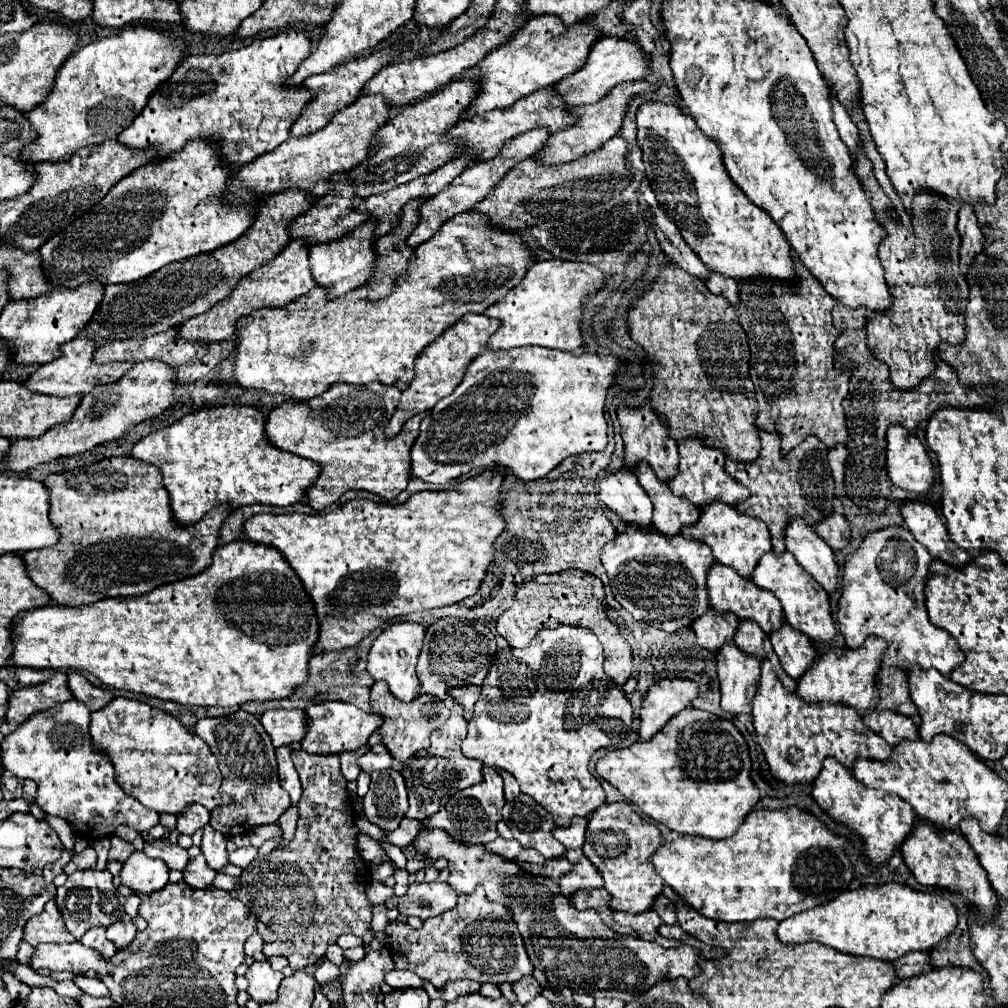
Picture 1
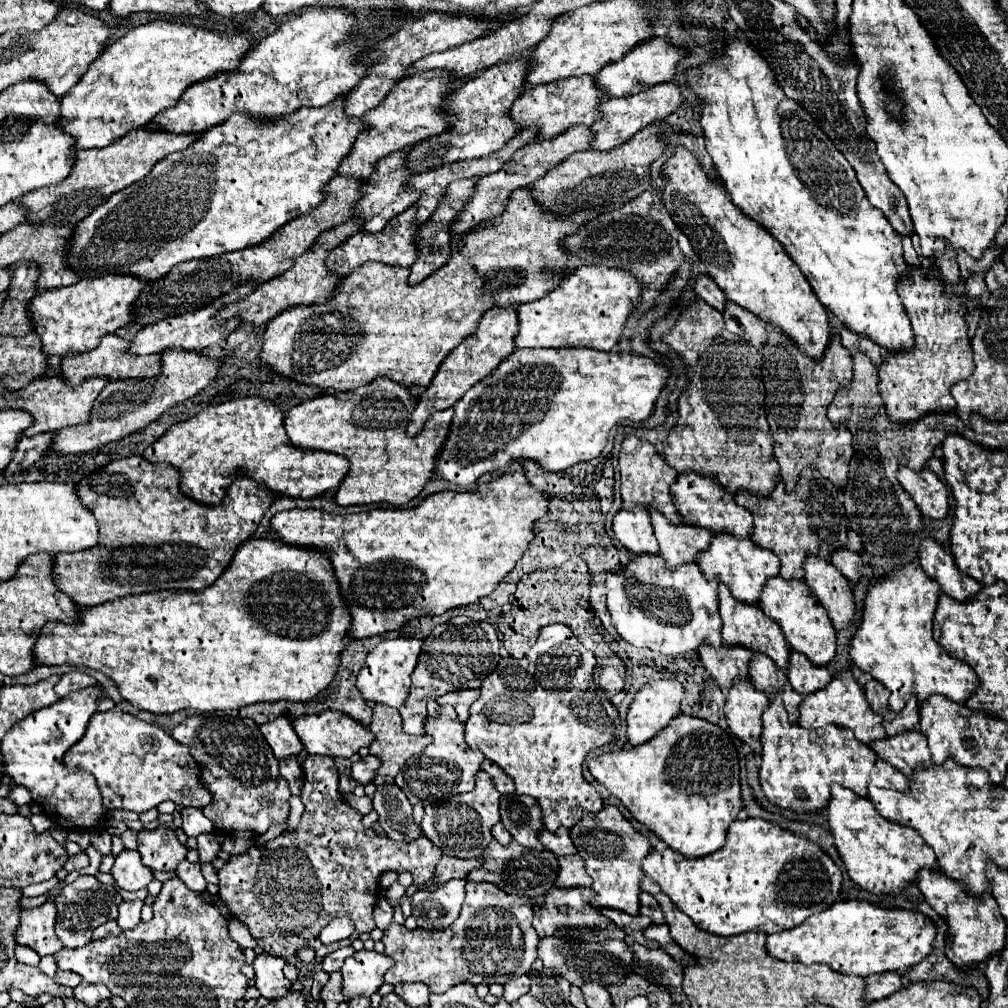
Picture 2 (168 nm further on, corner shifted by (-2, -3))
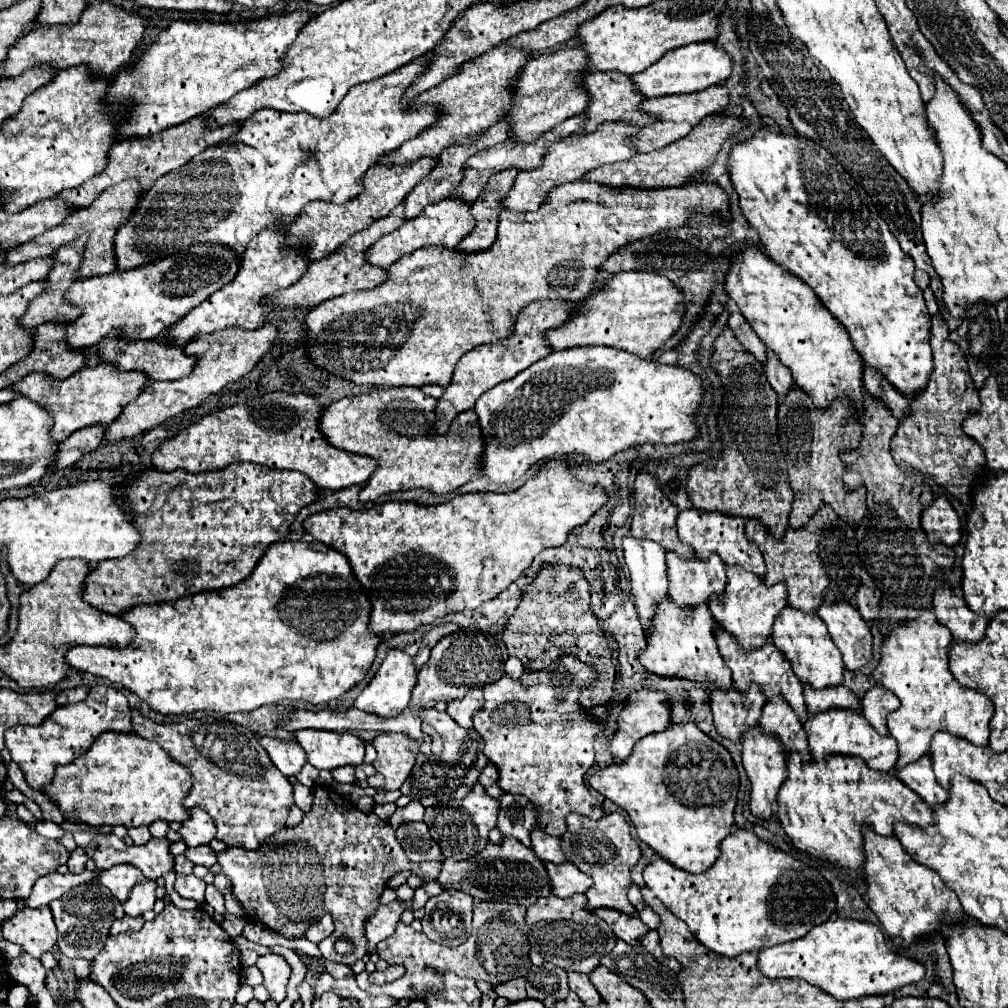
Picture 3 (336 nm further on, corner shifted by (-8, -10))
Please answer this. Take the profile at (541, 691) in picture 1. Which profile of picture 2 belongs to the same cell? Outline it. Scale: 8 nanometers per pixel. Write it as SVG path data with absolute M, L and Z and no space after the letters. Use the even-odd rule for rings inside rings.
M548 624L548 626L544 626L544 628L540 630L540 636L538 636L536 644L530 648L530 652L528 652L522 660L516 660L516 658L502 658L502 660L498 662L498 668L496 668L490 676L486 676L486 680L482 682L482 688L480 688L480 698L472 704L472 708L470 708L470 718L466 720L466 742L468 742L468 746L470 746L470 748L476 748L476 750L480 750L480 752L484 752L484 756L486 756L488 760L496 762L496 764L514 780L516 792L518 792L518 794L530 794L530 796L534 796L534 798L540 802L540 808L542 808L542 822L544 822L544 828L550 830L550 832L558 830L560 826L572 828L572 824L576 824L576 822L582 818L582 814L586 814L586 812L598 812L598 810L604 806L604 804L602 804L602 798L600 798L600 794L594 790L594 786L588 786L588 782L584 780L584 776L582 776L582 762L584 762L584 756L586 756L590 750L596 750L596 748L608 744L608 742L614 740L616 736L618 736L618 738L624 738L624 732L626 732L626 726L620 722L618 710L610 704L606 692L600 690L600 696L598 696L598 692L594 690L594 688L598 688L596 682L594 682L594 678L592 678L594 666L596 666L594 654L592 654L590 650L586 650L586 648L580 644L580 640L572 634L572 630L570 630L568 626L564 626L564 624Z

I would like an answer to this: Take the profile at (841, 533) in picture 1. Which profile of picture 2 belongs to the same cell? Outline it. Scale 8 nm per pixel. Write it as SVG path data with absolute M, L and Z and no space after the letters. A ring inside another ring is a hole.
M848 548L834 552L830 562L842 572L842 576L846 576L846 580L858 582L862 578L862 558L858 554L850 552Z

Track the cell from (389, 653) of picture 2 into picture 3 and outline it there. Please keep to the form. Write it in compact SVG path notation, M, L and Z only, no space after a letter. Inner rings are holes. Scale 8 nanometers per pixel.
M390 649L382 665L378 667L376 675L372 677L372 681L362 689L362 693L354 701L354 707L366 713L376 713L380 717L396 717L408 705L410 693L416 687L416 683L418 683L418 669L414 665L412 655L400 649Z

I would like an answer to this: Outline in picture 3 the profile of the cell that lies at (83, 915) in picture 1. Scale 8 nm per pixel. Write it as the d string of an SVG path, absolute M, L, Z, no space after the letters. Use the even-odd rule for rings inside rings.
M94 885L72 887L66 895L52 901L50 909L58 927L58 949L62 951L62 955L70 959L76 959L76 957L94 959L104 947L110 925L116 919L124 917L122 903L118 899L112 899L112 893L100 885L98 887Z

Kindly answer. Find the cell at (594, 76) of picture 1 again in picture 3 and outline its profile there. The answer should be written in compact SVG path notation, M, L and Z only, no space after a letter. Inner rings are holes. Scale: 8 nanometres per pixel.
M704 41L704 43L684 45L674 51L668 51L668 55L658 59L642 73L632 75L630 79L636 91L640 91L646 99L650 99L650 97L664 97L672 93L692 93L692 91L708 89L728 79L730 73L732 73L732 59L724 51L716 49L712 41Z

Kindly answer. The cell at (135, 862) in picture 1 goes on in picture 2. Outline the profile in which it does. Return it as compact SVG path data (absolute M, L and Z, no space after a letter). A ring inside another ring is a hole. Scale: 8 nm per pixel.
M122 850L116 856L110 874L122 890L140 890L154 880L152 870L142 866L142 860L136 850Z

